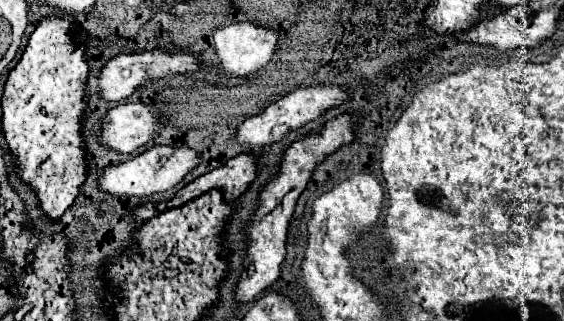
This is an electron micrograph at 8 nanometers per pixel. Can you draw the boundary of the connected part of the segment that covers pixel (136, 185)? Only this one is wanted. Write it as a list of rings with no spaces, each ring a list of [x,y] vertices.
[[[152,146],[150,150],[122,162],[120,166],[108,166],[98,174],[98,184],[104,192],[126,196],[148,196],[154,192],[166,192],[178,186],[188,172],[200,164],[200,154],[188,146]]]

